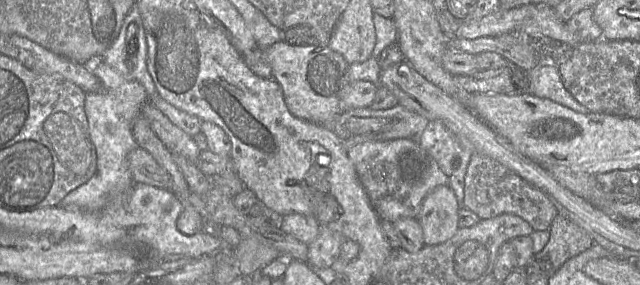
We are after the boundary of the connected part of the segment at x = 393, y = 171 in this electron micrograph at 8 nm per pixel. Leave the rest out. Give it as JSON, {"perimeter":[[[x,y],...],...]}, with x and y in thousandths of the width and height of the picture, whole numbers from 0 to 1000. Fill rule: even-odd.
{"perimeter":[[[642,484],[567,498],[545,523],[544,547],[592,765],[611,782],[627,765],[652,765],[664,691],[683,653],[702,653],[702,625],[683,568]]]}

